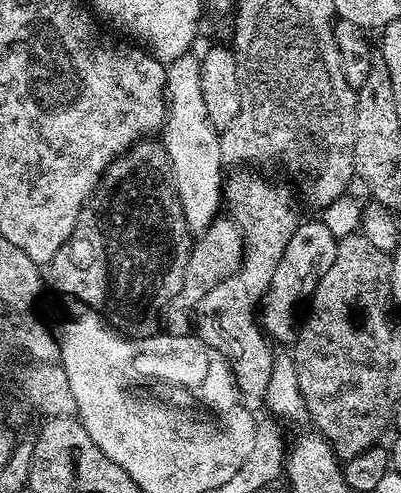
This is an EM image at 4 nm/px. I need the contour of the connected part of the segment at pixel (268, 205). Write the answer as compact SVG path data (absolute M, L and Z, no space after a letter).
M240 167L227 174L222 201L226 206L227 216L239 225L244 236L244 259L240 262L240 270L237 273L230 275L222 283L218 283L214 287L214 291L206 291L206 295L202 295L202 299L196 304L194 314L195 336L210 347L217 349L228 360L228 366L240 392L240 399L246 408L253 411L265 408L264 396L266 387L270 387L270 371L274 356L274 350L271 349L273 346L270 344L261 322L257 320L258 306L263 302L266 291L270 287L270 279L274 279L274 270L278 268L278 262L282 259L282 251L286 251L286 243L290 243L290 235L294 235L298 224L297 198L294 193L294 198L292 198L292 193L286 186L279 185L276 181L267 181L266 178L259 177L256 173L259 172Z

